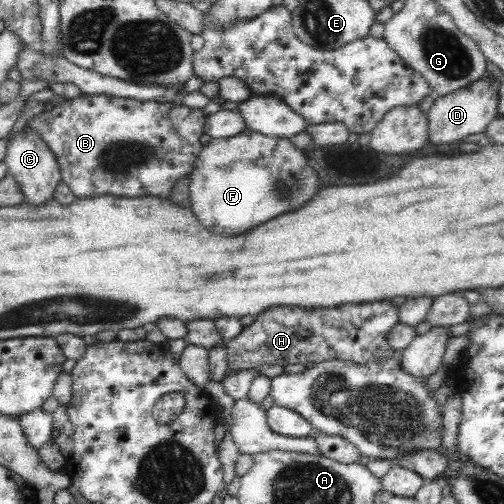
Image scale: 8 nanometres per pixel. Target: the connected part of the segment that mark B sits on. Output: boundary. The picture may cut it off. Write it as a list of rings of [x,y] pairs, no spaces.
[[[88,95],[56,105],[50,112],[41,112],[26,124],[24,131],[34,131],[50,148],[60,168],[62,181],[77,199],[102,195],[142,197],[152,195],[166,199],[174,184],[192,173],[192,161],[203,148],[199,137],[204,135],[205,118],[200,109],[190,110],[180,102],[157,103],[118,98],[109,95]]]

